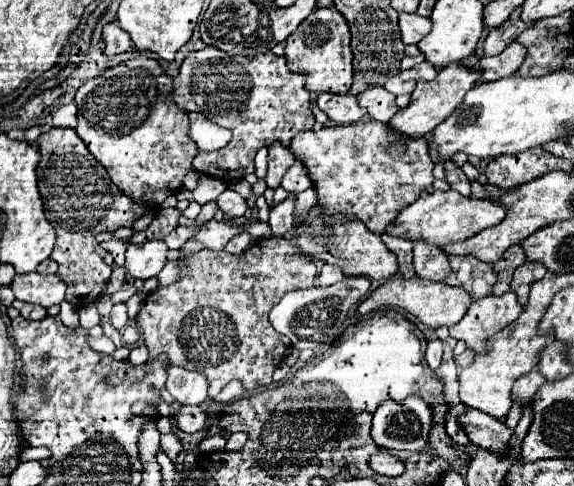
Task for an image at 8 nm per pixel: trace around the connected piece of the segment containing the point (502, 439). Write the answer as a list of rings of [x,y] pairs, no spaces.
[[[468,409],[468,413],[458,417],[458,423],[464,427],[470,441],[478,447],[498,451],[500,455],[508,449],[508,439],[511,439],[512,431],[506,425],[500,425],[500,419],[494,419],[478,409]]]

